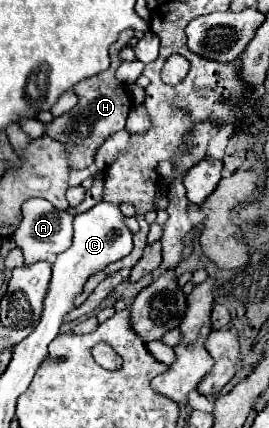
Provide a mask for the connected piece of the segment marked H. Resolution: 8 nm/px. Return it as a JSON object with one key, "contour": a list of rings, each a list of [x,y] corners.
{"contour":[[[133,31],[121,33],[121,37],[117,39],[117,45],[113,45],[113,49],[111,49],[111,67],[107,71],[95,75],[95,77],[89,77],[89,79],[77,83],[75,93],[79,95],[79,103],[69,113],[55,117],[53,123],[45,125],[49,137],[71,145],[69,147],[71,169],[83,169],[83,167],[91,165],[95,159],[95,153],[103,145],[103,141],[107,137],[111,137],[113,133],[125,129],[125,119],[127,119],[127,113],[131,109],[131,99],[129,99],[125,87],[117,81],[115,71],[123,63],[119,57],[119,51],[123,47],[127,47],[127,41],[131,41],[131,37],[133,37]]]}

